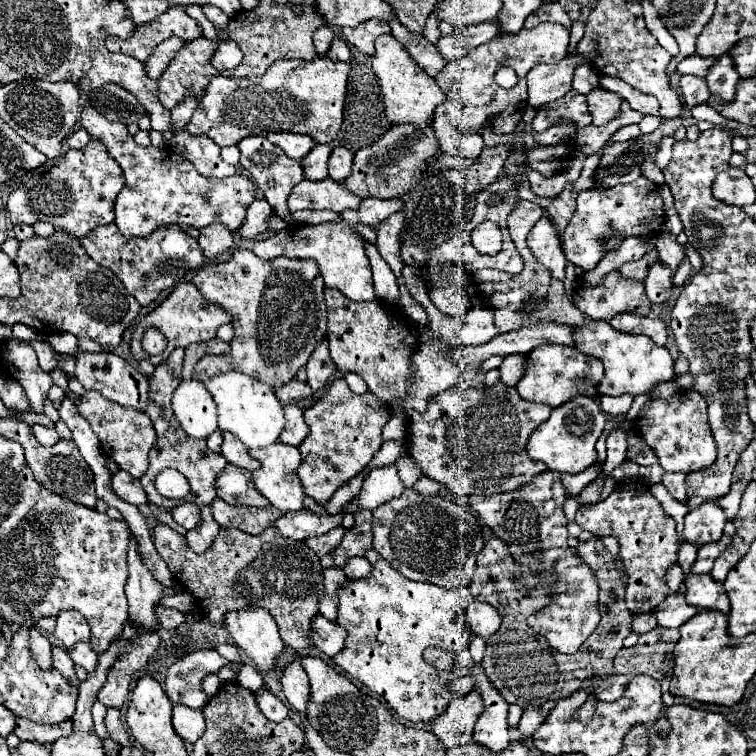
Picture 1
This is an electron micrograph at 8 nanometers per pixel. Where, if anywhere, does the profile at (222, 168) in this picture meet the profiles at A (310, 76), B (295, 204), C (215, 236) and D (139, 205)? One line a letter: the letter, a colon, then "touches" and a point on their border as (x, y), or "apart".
A: touches (205, 135)
B: apart
C: apart
D: touches (195, 167)

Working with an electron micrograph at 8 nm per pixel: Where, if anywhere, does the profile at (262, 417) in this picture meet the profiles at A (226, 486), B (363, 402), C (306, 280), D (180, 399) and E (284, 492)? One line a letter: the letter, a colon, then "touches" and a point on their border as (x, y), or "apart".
A: apart
B: apart
C: touches (241, 373)
D: touches (214, 402)
E: touches (265, 446)

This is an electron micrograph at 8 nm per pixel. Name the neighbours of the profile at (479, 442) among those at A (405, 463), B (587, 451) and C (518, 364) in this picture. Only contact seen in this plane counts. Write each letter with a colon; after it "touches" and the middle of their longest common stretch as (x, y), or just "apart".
A: touches (415, 462)
B: touches (528, 439)
C: touches (507, 385)

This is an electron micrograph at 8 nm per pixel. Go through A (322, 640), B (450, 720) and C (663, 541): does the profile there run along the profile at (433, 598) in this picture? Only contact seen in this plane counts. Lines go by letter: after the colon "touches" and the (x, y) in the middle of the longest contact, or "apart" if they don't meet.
A: touches (344, 639)
B: touches (444, 711)
C: apart

